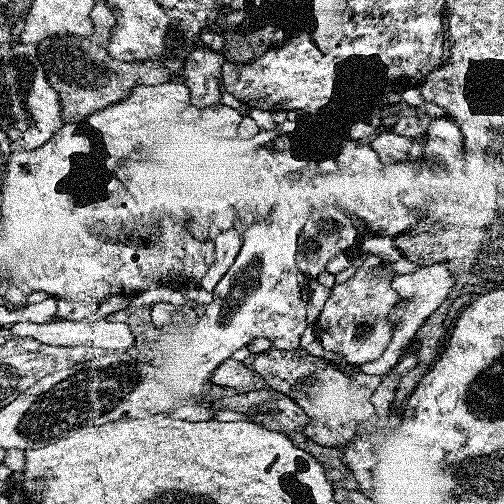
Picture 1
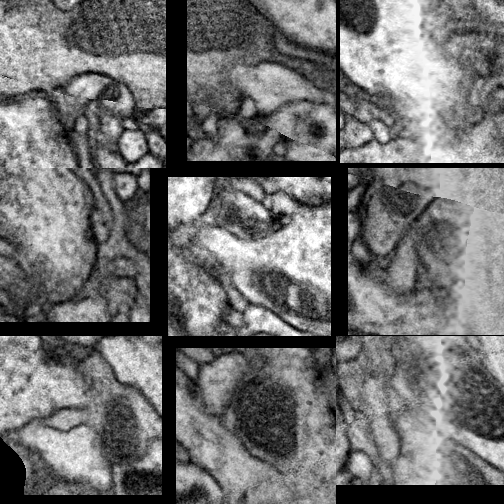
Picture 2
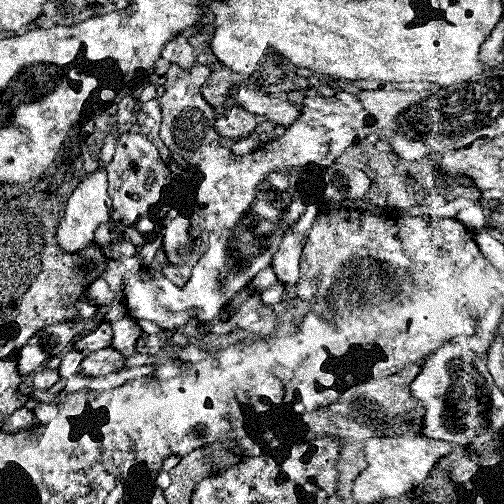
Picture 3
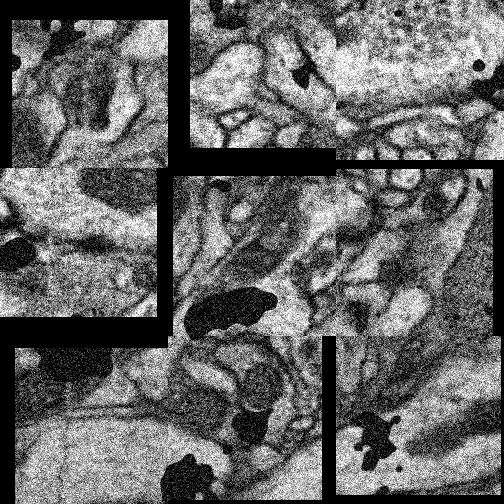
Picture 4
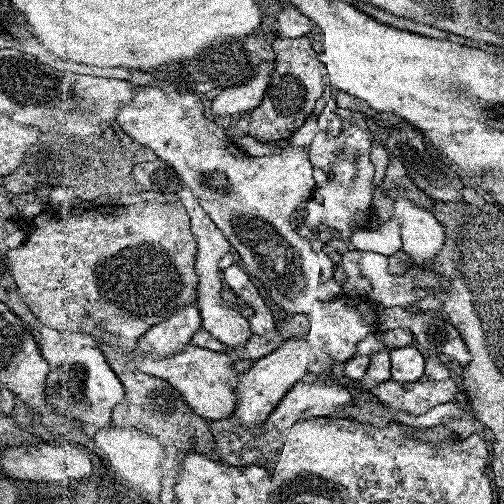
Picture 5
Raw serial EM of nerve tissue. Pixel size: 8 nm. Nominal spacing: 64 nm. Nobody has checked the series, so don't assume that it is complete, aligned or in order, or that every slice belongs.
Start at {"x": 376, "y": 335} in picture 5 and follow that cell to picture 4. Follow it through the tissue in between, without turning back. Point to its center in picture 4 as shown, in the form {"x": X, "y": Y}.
{"x": 359, "y": 183}

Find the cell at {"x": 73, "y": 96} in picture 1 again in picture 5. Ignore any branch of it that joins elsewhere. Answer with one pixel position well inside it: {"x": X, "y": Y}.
{"x": 153, "y": 407}

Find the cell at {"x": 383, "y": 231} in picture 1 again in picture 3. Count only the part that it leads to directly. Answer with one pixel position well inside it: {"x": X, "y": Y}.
{"x": 243, "y": 219}

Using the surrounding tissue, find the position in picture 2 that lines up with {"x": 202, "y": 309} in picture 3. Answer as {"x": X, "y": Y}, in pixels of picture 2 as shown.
{"x": 192, "y": 246}

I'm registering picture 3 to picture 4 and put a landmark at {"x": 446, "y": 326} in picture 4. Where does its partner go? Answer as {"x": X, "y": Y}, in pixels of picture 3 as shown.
{"x": 35, "y": 217}

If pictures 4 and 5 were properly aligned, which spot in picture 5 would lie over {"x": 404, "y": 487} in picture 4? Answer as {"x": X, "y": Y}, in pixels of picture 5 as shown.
{"x": 420, "y": 40}

